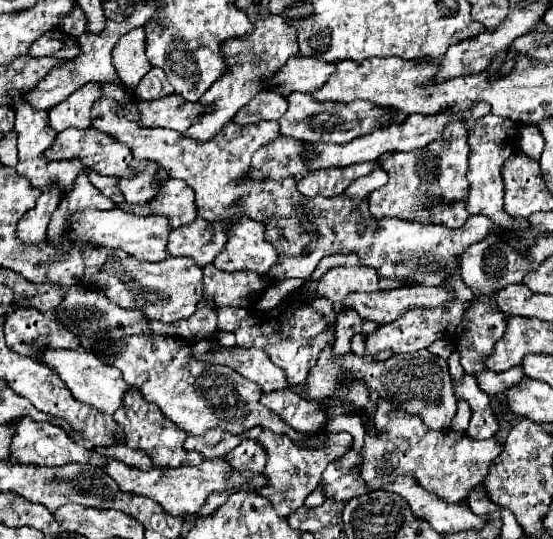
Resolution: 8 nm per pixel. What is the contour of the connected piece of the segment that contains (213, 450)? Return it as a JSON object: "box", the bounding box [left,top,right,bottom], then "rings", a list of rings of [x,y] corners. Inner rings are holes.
{"box":[185,426,261,458],"rings":[[[255,426],[247,430],[245,434],[229,434],[225,430],[207,430],[205,434],[201,434],[201,438],[187,436],[185,448],[201,452],[205,458],[221,458],[229,454],[229,450],[239,446],[241,440],[257,438],[257,434],[261,434],[261,426]]]}

